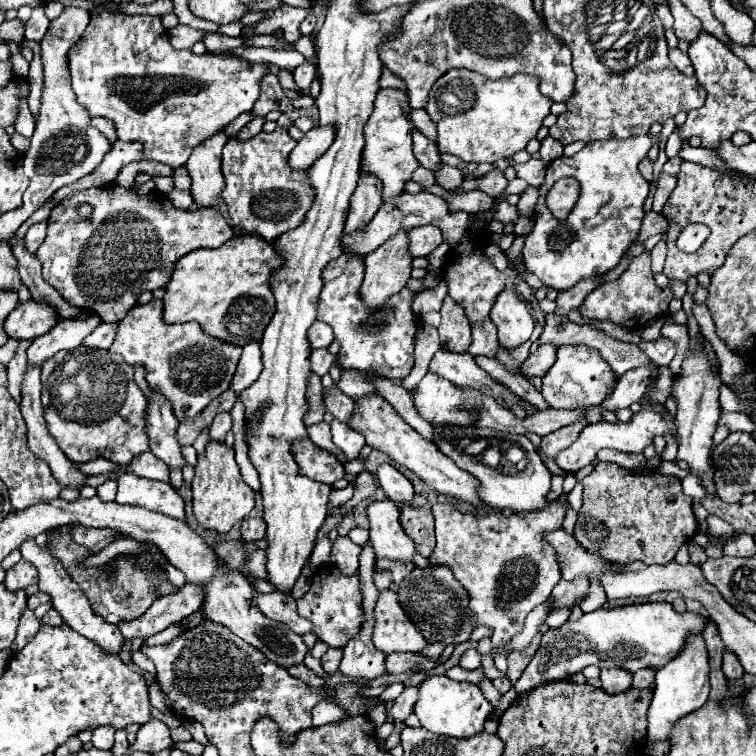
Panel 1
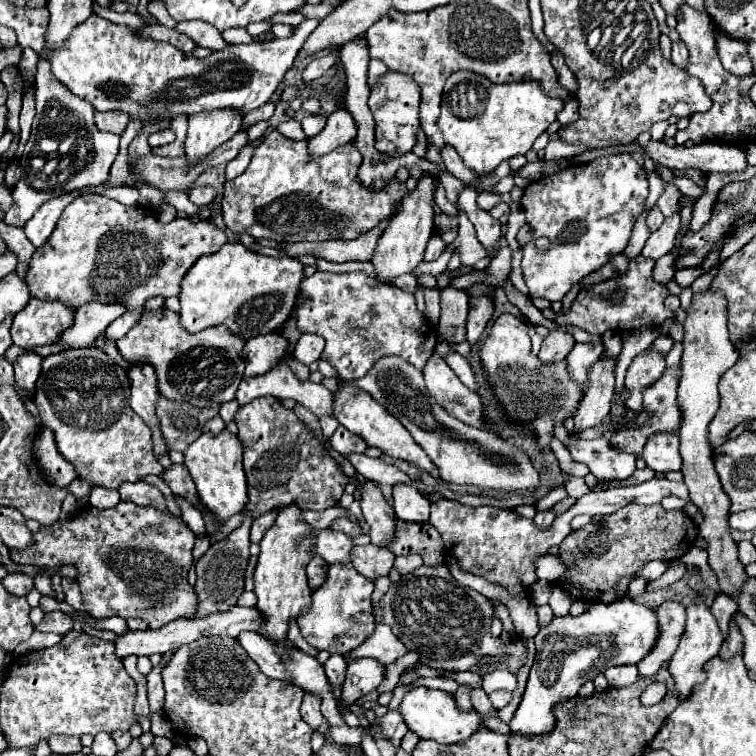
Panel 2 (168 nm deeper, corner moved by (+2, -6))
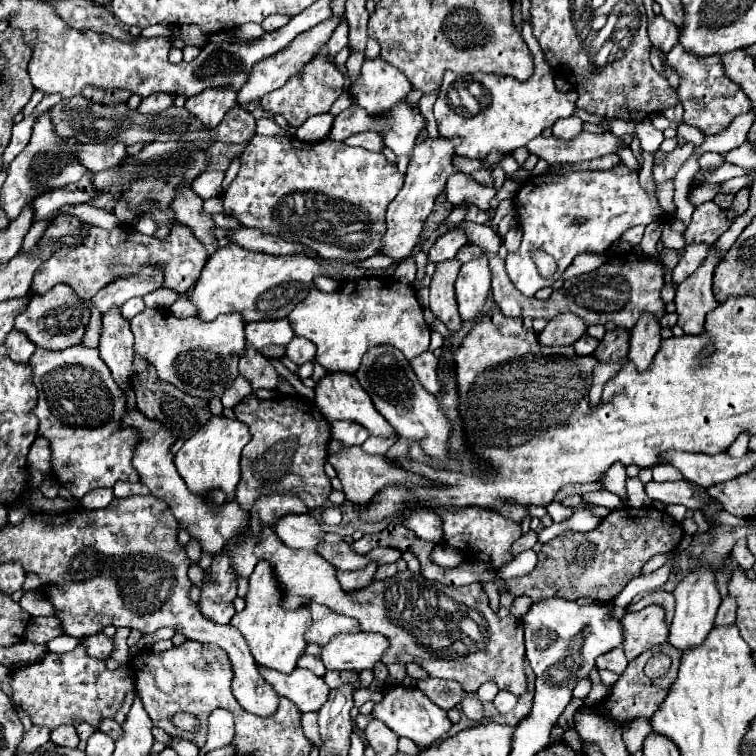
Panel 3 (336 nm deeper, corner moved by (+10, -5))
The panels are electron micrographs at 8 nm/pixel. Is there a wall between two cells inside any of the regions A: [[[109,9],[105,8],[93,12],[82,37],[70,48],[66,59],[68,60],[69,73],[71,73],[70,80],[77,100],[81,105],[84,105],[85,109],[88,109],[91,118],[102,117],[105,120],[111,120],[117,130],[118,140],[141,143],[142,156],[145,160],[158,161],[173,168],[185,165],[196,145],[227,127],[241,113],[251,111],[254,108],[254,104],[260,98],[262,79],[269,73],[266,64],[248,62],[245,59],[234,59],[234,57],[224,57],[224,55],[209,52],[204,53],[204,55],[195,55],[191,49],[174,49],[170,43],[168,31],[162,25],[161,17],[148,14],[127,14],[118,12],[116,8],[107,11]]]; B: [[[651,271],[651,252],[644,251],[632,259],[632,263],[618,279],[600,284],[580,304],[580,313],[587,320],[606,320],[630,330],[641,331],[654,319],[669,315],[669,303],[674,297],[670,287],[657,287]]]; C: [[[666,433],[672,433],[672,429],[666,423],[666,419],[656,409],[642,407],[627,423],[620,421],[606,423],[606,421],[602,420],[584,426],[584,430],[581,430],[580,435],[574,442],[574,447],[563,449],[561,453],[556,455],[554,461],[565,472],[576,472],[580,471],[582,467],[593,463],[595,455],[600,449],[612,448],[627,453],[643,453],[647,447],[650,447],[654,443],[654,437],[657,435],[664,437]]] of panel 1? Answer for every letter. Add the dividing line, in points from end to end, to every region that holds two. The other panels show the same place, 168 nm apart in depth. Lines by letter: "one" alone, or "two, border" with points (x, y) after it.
A: one
B: one
C: one

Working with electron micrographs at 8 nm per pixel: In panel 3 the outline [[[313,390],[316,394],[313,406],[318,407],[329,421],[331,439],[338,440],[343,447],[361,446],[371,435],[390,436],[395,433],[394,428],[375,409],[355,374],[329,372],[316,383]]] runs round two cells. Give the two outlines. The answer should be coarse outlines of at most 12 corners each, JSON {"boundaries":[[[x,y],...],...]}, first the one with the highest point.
{"boundaries":[[[329,372],[313,406],[329,423],[350,420],[374,436],[394,428],[355,374]],[[350,420],[330,423],[331,439],[343,447],[361,446],[371,436]]]}

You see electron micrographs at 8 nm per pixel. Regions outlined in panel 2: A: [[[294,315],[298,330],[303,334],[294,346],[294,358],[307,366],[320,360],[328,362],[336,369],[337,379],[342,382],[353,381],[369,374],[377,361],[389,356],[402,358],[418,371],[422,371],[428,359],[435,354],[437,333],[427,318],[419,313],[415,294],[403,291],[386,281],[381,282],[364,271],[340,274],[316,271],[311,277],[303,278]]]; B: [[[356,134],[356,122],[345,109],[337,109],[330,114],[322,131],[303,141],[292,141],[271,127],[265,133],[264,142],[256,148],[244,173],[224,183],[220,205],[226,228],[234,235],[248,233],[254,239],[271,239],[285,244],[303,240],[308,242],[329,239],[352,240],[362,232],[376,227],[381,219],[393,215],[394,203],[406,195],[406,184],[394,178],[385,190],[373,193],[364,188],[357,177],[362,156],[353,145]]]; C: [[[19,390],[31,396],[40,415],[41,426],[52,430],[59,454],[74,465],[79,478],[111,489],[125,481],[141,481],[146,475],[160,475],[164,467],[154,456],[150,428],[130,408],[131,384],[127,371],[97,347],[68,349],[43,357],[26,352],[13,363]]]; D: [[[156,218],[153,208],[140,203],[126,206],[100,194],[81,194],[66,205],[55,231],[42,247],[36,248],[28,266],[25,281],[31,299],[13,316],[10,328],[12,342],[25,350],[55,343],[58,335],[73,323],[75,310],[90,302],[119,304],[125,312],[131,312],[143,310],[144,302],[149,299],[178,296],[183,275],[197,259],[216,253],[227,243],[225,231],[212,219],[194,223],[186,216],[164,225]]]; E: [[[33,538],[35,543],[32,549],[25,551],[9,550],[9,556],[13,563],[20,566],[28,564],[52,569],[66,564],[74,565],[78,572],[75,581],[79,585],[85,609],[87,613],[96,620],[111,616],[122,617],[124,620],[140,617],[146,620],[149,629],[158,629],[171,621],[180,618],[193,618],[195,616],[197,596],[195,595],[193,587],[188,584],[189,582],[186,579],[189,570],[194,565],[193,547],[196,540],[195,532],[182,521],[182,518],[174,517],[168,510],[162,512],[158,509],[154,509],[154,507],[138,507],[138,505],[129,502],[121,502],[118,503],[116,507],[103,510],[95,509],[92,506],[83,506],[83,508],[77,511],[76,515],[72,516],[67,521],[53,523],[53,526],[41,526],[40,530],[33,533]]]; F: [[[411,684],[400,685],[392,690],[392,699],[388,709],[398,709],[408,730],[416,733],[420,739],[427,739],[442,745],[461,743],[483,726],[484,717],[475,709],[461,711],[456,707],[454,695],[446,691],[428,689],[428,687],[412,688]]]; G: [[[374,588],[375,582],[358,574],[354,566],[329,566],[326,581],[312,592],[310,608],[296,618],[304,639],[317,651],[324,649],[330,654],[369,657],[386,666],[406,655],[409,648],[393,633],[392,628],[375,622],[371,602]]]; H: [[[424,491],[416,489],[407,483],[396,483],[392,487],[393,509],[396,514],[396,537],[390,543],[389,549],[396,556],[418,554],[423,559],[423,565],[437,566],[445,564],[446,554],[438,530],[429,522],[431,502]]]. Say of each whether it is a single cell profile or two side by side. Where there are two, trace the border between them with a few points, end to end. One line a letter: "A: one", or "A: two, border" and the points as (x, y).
A: two, border (303, 334), (305, 332), (314, 332), (324, 340), (321, 359)
B: two, border (307, 139), (307, 153), (314, 158), (320, 157), (346, 142), (352, 142)
C: two, border (43, 358), (34, 391), (31, 395)
D: two, border (31, 298), (59, 301), (74, 310)
E: one
F: two, border (412, 689), (403, 696), (398, 708)
G: two, border (375, 622), (373, 631), (349, 654)
H: two, border (396, 518), (415, 522), (428, 521)

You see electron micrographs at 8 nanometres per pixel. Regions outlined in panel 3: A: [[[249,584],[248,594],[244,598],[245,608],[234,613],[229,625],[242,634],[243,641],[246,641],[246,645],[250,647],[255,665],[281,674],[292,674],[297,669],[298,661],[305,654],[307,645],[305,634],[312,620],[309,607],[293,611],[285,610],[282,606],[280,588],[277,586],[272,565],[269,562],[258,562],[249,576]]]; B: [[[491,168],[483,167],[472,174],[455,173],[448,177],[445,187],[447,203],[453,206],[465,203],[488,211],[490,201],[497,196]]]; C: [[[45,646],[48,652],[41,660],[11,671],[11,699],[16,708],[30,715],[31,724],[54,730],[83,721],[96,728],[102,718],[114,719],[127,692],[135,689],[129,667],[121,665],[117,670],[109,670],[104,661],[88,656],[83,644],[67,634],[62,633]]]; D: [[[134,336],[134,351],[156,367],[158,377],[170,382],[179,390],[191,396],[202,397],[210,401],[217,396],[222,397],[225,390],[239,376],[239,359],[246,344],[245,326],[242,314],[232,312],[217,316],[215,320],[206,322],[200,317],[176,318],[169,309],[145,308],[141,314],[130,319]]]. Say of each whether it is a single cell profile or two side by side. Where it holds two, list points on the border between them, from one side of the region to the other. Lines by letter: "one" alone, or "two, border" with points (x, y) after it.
A: one
B: two, border (468, 175), (471, 175), (480, 184), (492, 187)
C: two, border (78, 642), (74, 649), (65, 653), (48, 651)
D: one

